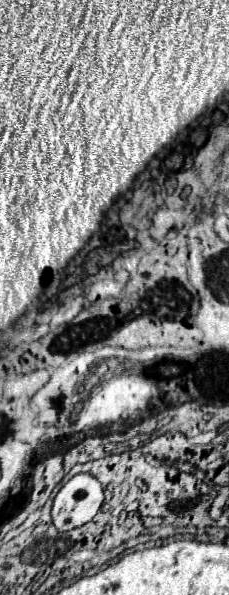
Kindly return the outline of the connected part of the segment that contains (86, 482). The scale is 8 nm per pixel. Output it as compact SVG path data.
M78 474L70 478L54 498L52 524L60 532L74 530L90 522L104 502L100 482L92 474Z

